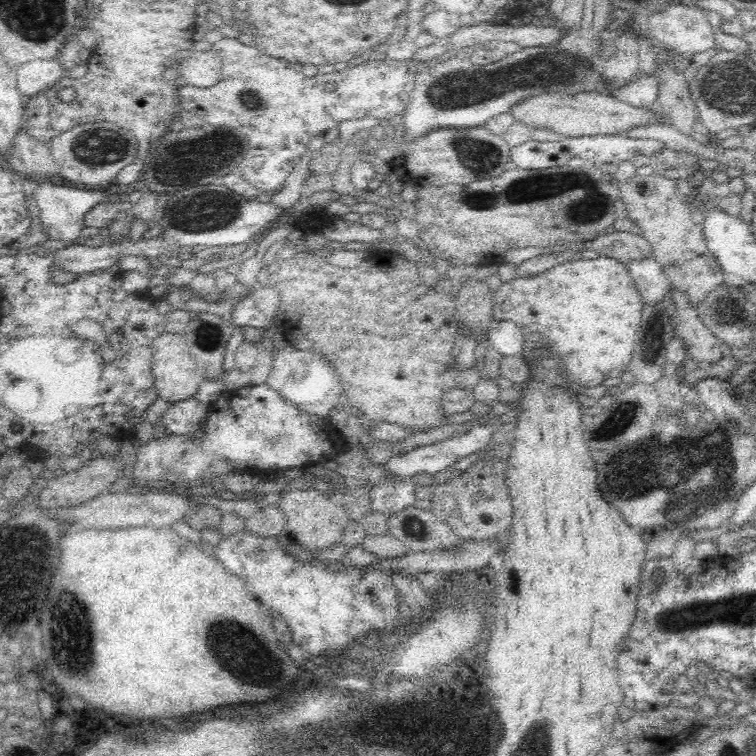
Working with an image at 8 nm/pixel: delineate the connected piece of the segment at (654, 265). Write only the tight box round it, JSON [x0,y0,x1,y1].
[627,257,671,304]

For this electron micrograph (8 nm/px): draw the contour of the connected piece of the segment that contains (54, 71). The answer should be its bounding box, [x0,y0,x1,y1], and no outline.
[17,59,69,100]

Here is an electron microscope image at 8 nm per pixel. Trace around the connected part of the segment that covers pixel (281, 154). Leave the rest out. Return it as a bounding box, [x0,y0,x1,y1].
[176,38,421,195]

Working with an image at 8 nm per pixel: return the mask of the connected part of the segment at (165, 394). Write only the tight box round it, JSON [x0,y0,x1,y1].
[151,331,203,403]

